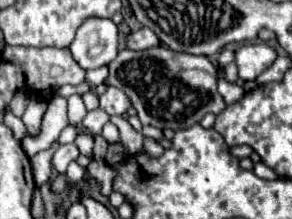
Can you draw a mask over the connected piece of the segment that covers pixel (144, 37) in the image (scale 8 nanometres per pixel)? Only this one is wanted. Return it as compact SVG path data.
M140 28L136 32L130 32L126 38L126 46L130 50L144 50L144 48L152 48L156 44L160 44L160 40L150 28Z

